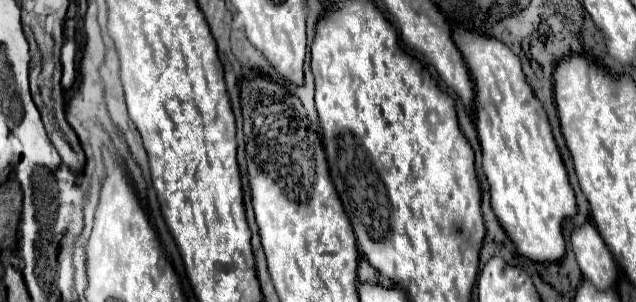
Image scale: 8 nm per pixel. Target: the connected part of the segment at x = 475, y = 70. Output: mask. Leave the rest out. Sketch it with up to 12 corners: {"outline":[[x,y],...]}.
{"outline":[[459,23],[491,207],[523,257],[565,255],[577,203],[505,43]]}

